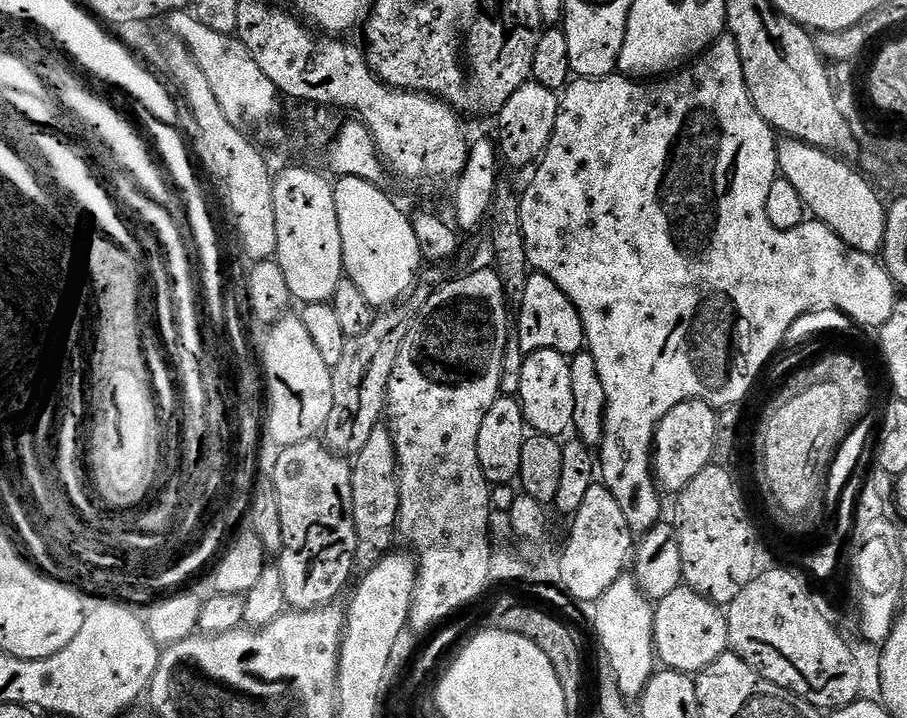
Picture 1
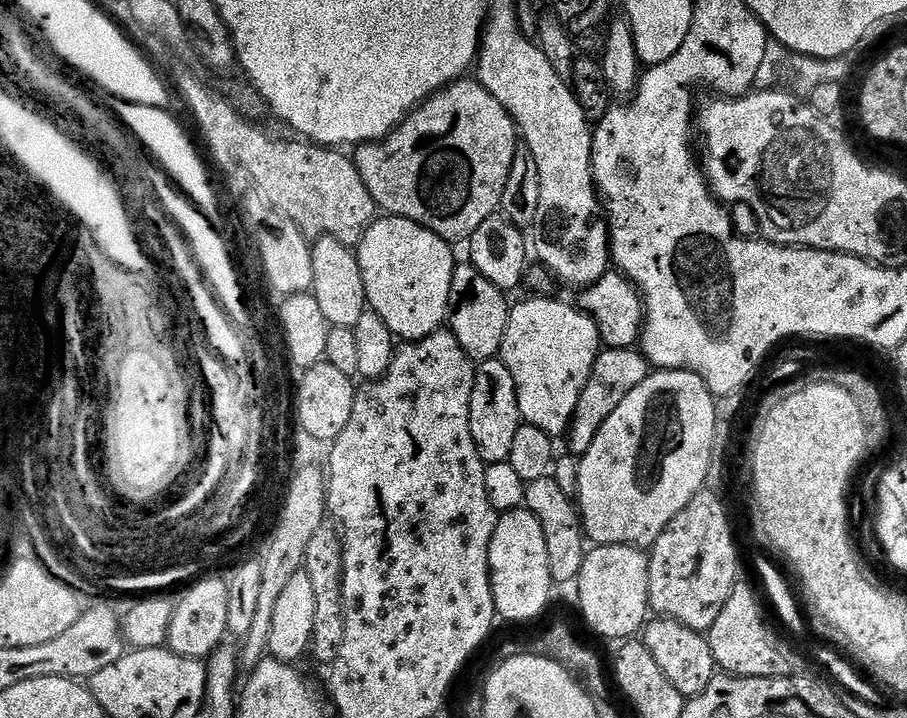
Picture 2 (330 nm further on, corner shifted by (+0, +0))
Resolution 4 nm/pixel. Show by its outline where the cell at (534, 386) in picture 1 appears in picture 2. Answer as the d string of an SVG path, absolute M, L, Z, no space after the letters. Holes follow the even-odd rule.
M548 296L513 303L499 354L510 374L514 374L521 421L538 426L553 438L563 437L571 428L582 392L602 351L598 326L587 312L572 304Z

